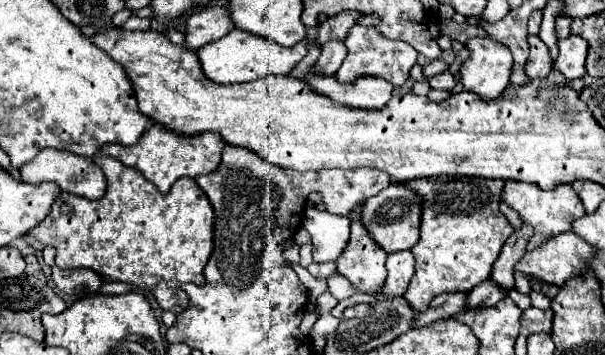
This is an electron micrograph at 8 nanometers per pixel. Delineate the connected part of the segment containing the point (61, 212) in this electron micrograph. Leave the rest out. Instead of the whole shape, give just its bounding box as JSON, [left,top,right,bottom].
[26,154,214,312]

